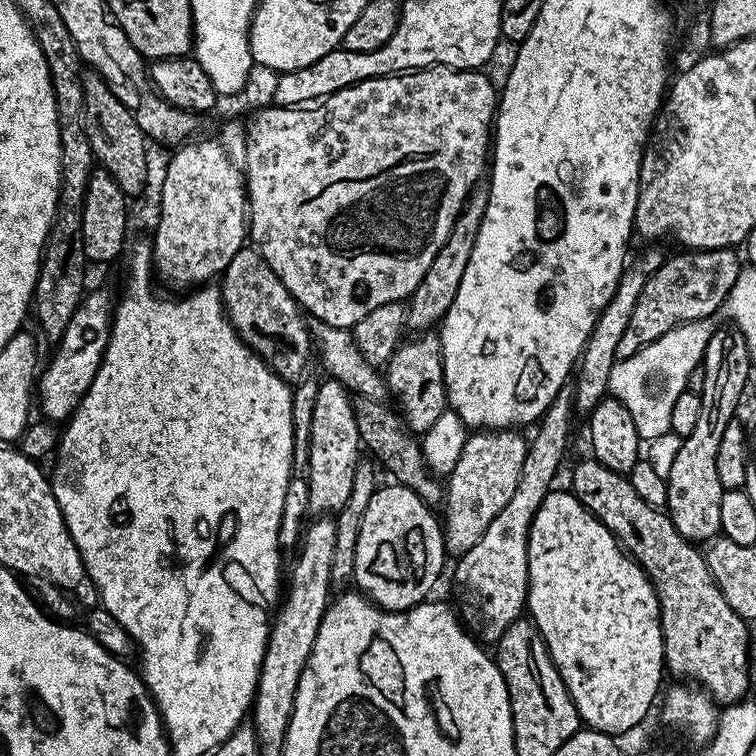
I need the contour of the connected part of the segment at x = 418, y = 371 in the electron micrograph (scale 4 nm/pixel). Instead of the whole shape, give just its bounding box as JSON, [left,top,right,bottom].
[383,330,448,434]

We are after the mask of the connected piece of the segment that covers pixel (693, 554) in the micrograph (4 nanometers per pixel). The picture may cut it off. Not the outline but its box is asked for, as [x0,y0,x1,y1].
[570,458,749,706]

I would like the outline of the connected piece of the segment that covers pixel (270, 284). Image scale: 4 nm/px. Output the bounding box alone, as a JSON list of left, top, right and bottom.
[219,246,310,381]

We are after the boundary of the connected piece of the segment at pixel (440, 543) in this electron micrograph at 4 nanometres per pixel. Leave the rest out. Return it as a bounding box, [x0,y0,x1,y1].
[354,483,444,612]

